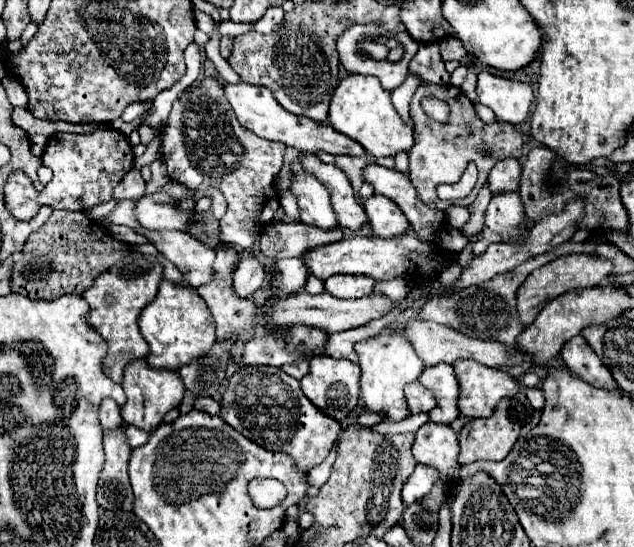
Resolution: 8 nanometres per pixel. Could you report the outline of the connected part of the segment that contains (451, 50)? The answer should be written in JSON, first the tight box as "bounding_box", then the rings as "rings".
{"bounding_box":[440,37,466,61],"rings":[[[446,37],[444,41],[440,41],[440,55],[444,61],[454,61],[462,59],[466,55],[466,49],[462,47],[458,37]]]}

